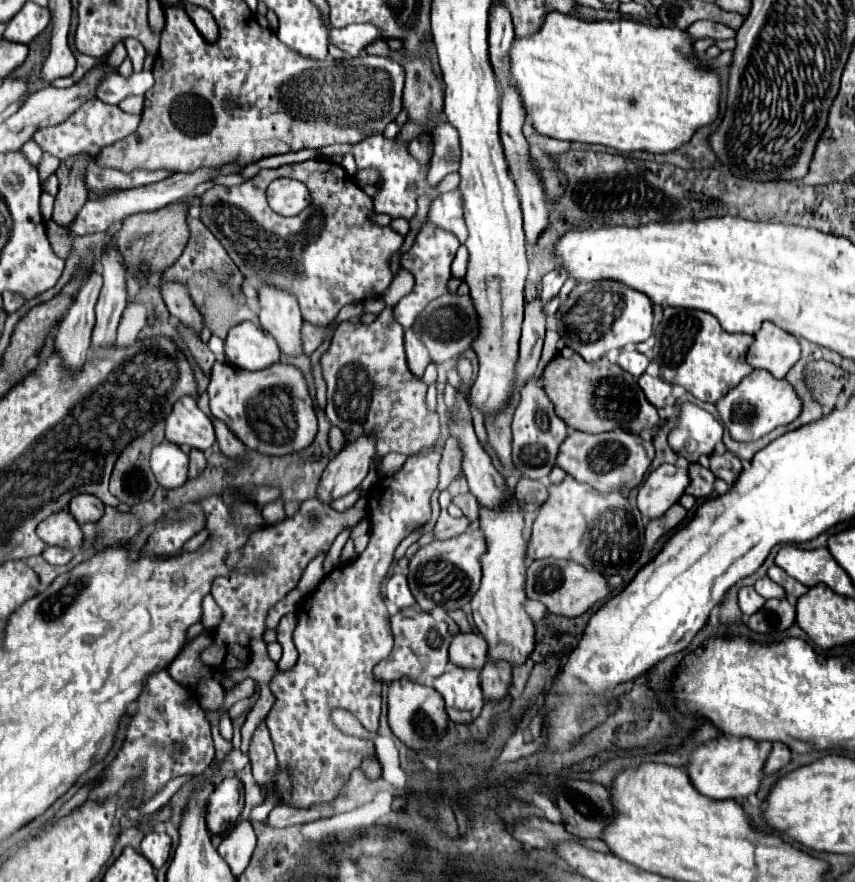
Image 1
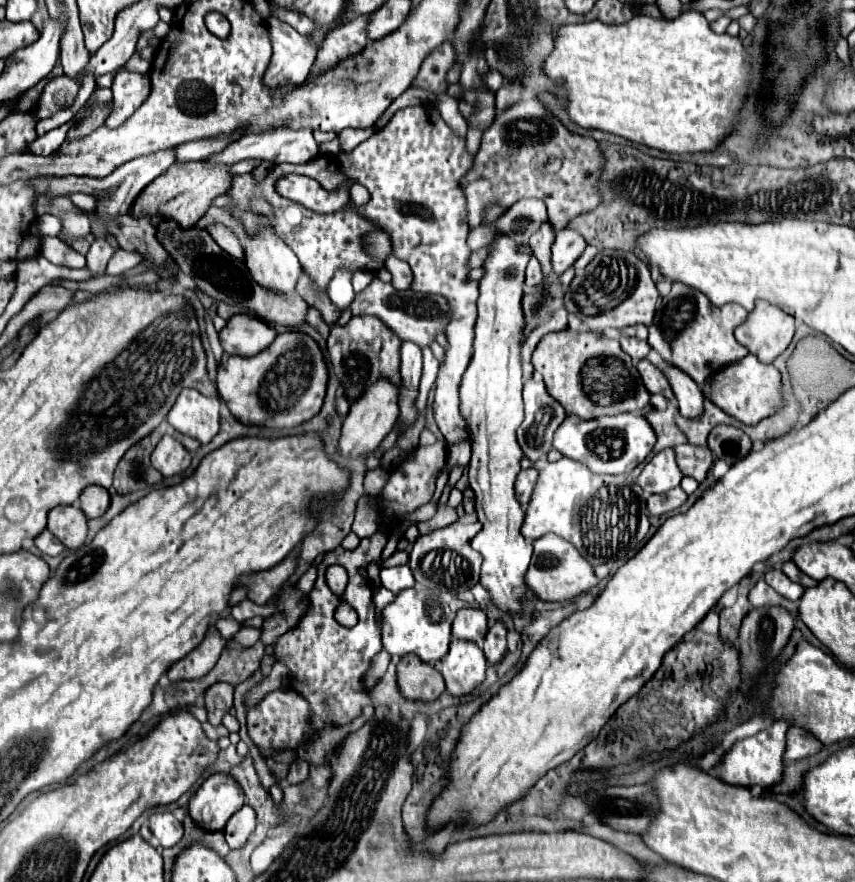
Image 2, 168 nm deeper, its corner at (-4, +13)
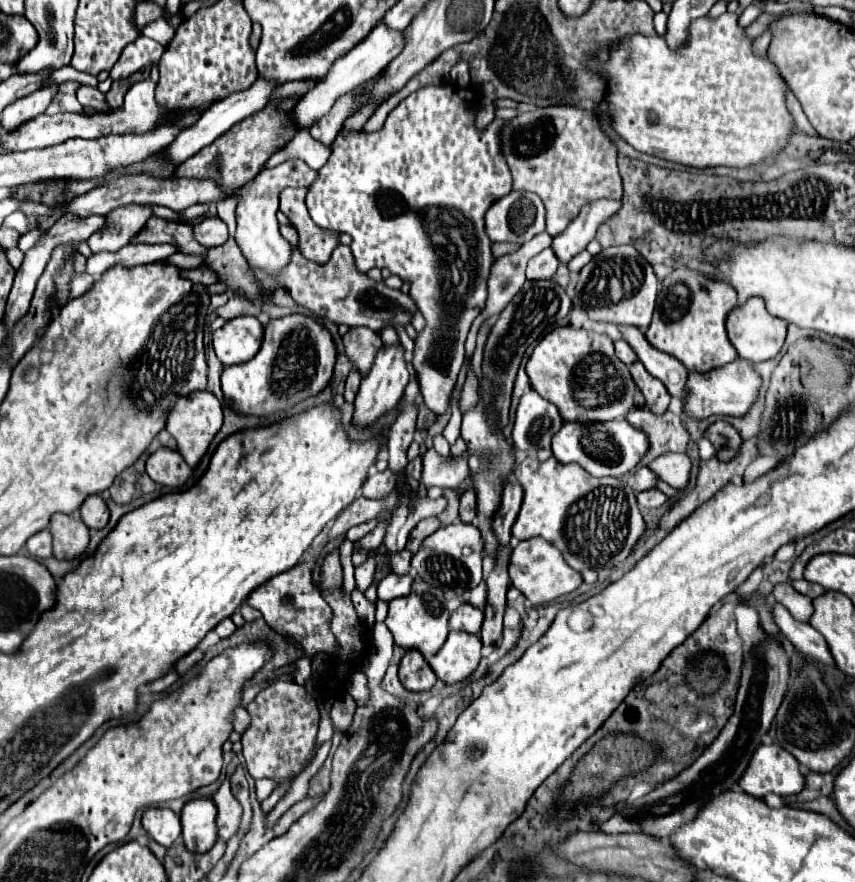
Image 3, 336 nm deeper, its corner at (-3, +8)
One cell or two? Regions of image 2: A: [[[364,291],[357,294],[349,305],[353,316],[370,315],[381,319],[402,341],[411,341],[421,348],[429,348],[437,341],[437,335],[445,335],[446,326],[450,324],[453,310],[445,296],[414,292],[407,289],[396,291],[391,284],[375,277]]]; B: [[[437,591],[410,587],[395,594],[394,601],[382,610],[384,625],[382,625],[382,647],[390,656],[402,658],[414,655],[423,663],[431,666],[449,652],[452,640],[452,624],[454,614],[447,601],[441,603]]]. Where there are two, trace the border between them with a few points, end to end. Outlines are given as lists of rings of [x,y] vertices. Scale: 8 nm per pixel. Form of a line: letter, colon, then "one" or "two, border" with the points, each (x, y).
A: one
B: one

